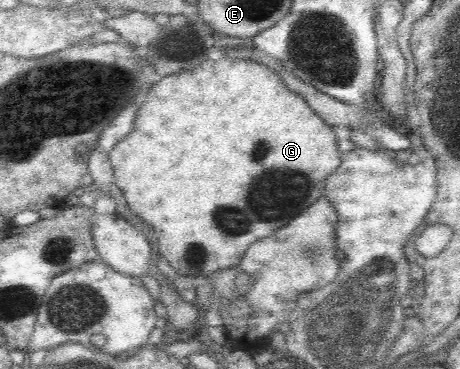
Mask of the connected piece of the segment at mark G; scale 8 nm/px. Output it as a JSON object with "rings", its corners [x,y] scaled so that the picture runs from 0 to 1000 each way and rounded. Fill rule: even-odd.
{"rings":[[[491,146],[474,165],[448,160],[422,182],[409,182],[339,217],[296,312],[287,355],[274,371],[261,374],[261,382],[235,412],[246,453],[246,496],[259,507],[272,534],[270,572],[293,599],[317,602],[330,612],[346,659],[346,699],[361,702],[389,745],[415,745],[422,753],[428,745],[452,751],[474,734],[513,724],[537,669],[552,653],[591,637],[596,626],[617,615],[617,604],[626,604],[685,550],[696,528],[707,523],[709,482],[741,439],[728,347],[704,331],[652,255],[635,249],[622,233],[622,222],[613,217],[607,192],[596,187],[593,176],[572,173],[554,160],[543,165],[517,146]]]}

